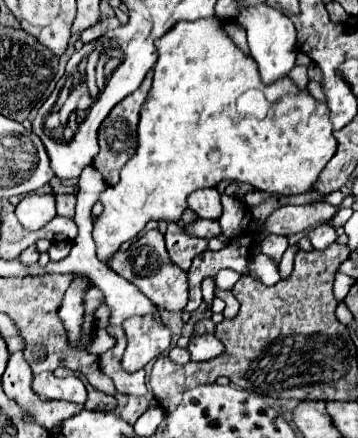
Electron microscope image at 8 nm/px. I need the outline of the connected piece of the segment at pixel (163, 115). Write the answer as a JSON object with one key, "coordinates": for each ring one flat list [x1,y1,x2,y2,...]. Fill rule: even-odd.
{"coordinates":[[216,16,198,22,178,22,168,34,156,40,156,48,158,62,154,66,152,88,140,112,136,154,124,164,120,182,108,186,100,194,104,212,98,222,94,222,94,242,102,262,106,262,122,242,134,238,148,220,176,222,186,208,186,196,198,188,210,188,220,180,232,180,280,196,310,192,322,168,336,154,336,138,332,136,328,108,306,90,298,90,288,76,266,86,258,76,256,62,232,46,232,40,224,34],[246,90,260,90,268,100,268,114,264,120,254,120,252,116,236,112,236,100]]}

